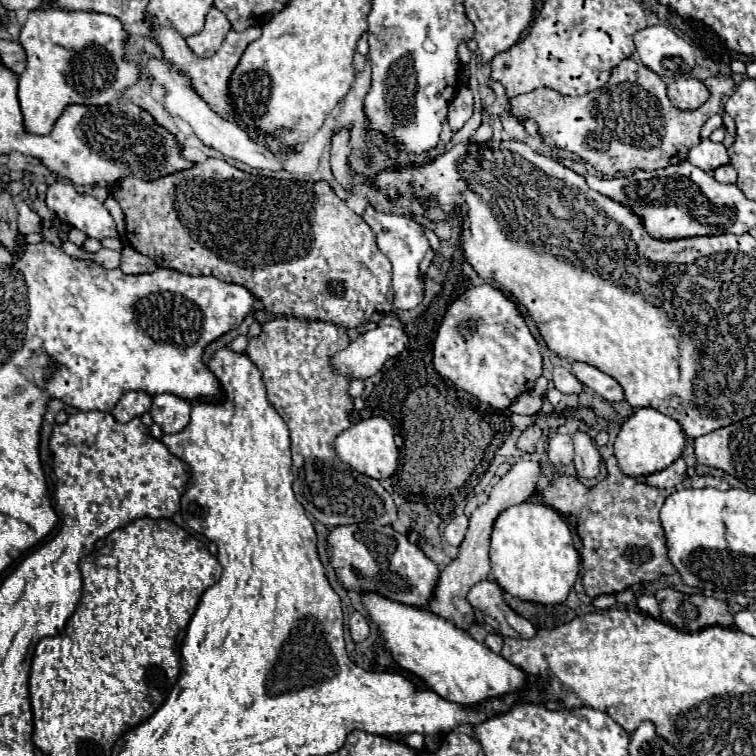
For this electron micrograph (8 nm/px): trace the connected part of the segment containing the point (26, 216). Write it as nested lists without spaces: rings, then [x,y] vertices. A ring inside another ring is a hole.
[[[17,202],[17,210],[19,210],[18,230],[22,235],[41,232],[41,228],[39,228],[41,218],[25,202]]]

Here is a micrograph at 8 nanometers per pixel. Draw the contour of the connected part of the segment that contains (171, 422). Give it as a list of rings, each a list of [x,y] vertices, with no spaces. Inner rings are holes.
[[[157,394],[153,396],[153,406],[149,414],[163,428],[165,434],[181,432],[189,424],[191,402],[175,394]]]

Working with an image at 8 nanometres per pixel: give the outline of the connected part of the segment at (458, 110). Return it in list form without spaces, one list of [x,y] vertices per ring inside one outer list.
[[[463,86],[457,90],[457,94],[449,106],[447,118],[449,118],[451,130],[457,132],[471,118],[471,114],[473,114],[473,92],[471,92],[471,88]]]

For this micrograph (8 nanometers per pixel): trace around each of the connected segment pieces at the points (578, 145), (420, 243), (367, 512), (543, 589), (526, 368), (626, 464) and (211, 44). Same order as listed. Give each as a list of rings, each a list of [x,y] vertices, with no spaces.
[[[627,58],[619,62],[609,78],[609,82],[603,88],[597,88],[589,94],[583,96],[563,96],[555,90],[549,88],[537,88],[533,92],[521,94],[511,98],[513,112],[517,114],[519,120],[533,118],[539,126],[539,134],[543,136],[545,144],[557,150],[571,152],[573,156],[589,162],[597,172],[601,172],[607,178],[613,178],[619,172],[629,172],[629,170],[659,170],[671,164],[679,164],[687,158],[687,152],[699,144],[699,132],[705,120],[711,114],[719,112],[721,98],[729,96],[735,88],[735,82],[729,76],[709,76],[703,80],[703,84],[709,90],[709,100],[699,106],[697,110],[679,110],[675,108],[669,98],[667,98],[667,84],[647,66],[641,62],[635,62],[633,58]]]
[[[373,208],[365,210],[363,220],[375,232],[379,250],[393,264],[393,290],[395,290],[393,310],[415,308],[423,300],[423,280],[419,276],[419,262],[423,260],[425,252],[429,250],[429,240],[425,238],[423,228],[419,224],[415,224],[413,220],[403,220],[403,216],[393,216],[393,214],[381,214],[381,212],[375,212]]]
[[[281,316],[265,322],[263,332],[251,338],[247,346],[247,356],[263,372],[269,402],[291,432],[295,498],[327,528],[357,522],[391,524],[397,518],[397,508],[387,490],[377,480],[347,466],[335,452],[335,438],[351,426],[349,414],[353,410],[353,400],[347,392],[351,378],[339,374],[331,358],[347,348],[349,342],[343,326]]]
[[[523,502],[523,504],[503,510],[497,516],[497,520],[493,524],[493,532],[491,532],[489,556],[491,556],[493,578],[499,582],[499,586],[503,590],[507,590],[511,596],[517,596],[521,600],[531,600],[531,602],[539,602],[539,604],[563,602],[579,574],[579,552],[573,546],[573,534],[569,530],[569,526],[565,524],[563,516],[555,508],[551,508],[547,504],[539,504],[539,502],[533,502],[533,504]]]
[[[489,284],[469,288],[447,310],[433,346],[435,370],[455,386],[497,410],[533,388],[541,376],[541,354],[517,306]]]
[[[637,408],[633,416],[629,416],[615,440],[615,458],[619,460],[619,468],[627,476],[647,476],[665,470],[671,466],[685,450],[687,438],[681,424],[655,408]]]
[[[211,8],[207,18],[205,18],[205,26],[199,34],[193,34],[187,38],[189,48],[199,54],[199,56],[211,56],[219,50],[225,34],[231,30],[231,24],[227,20],[227,16],[223,12],[219,12],[217,8]]]

